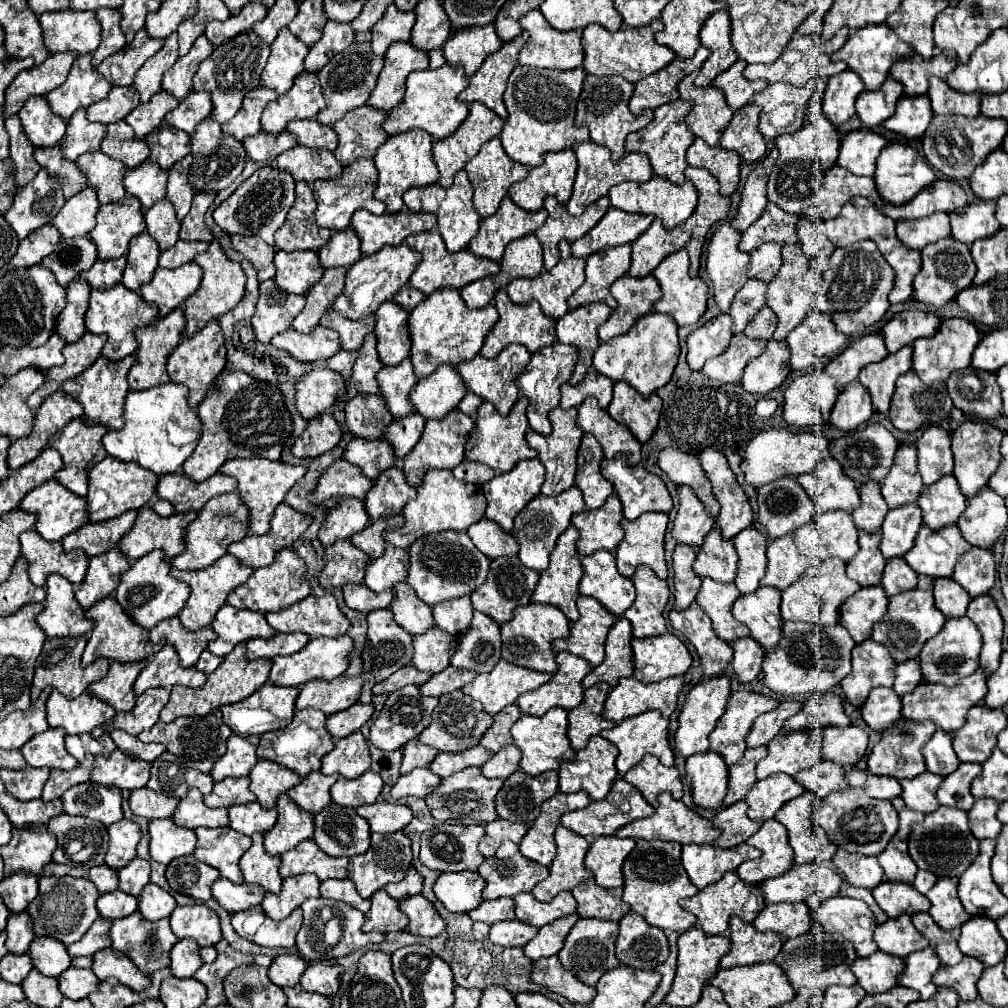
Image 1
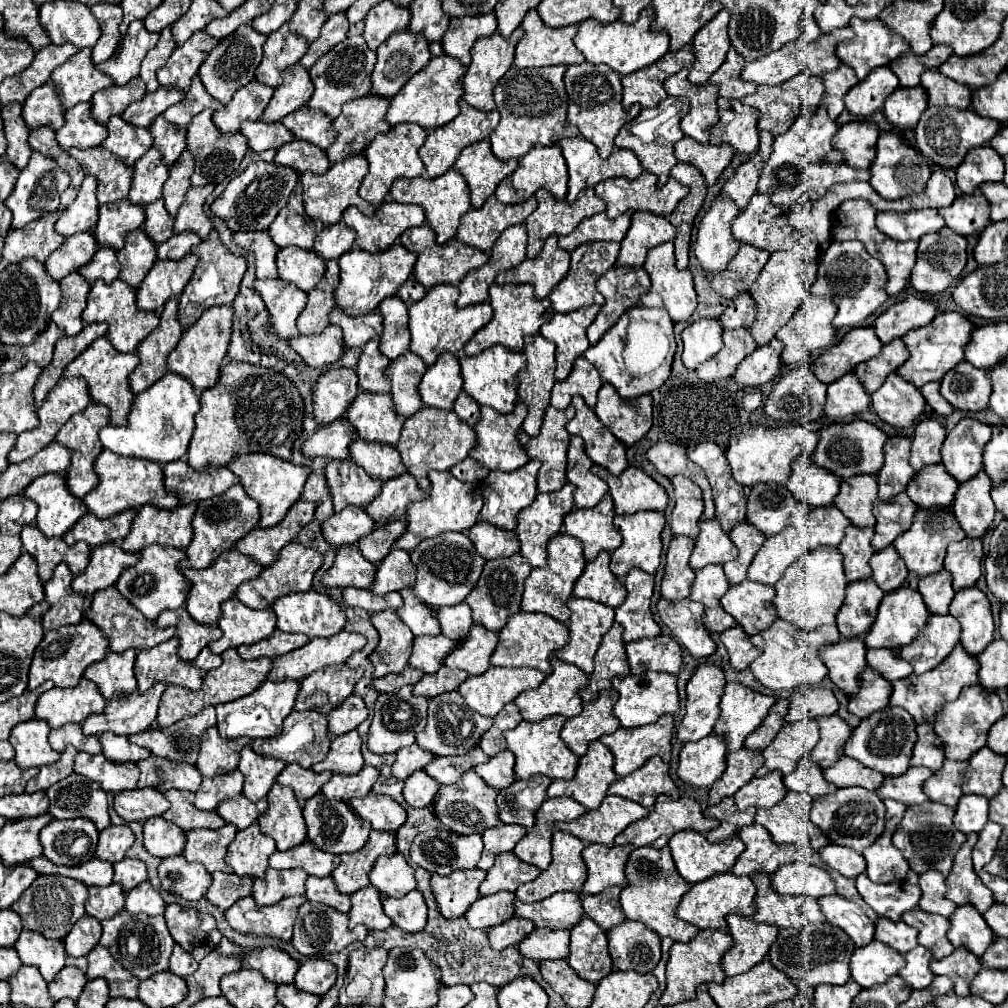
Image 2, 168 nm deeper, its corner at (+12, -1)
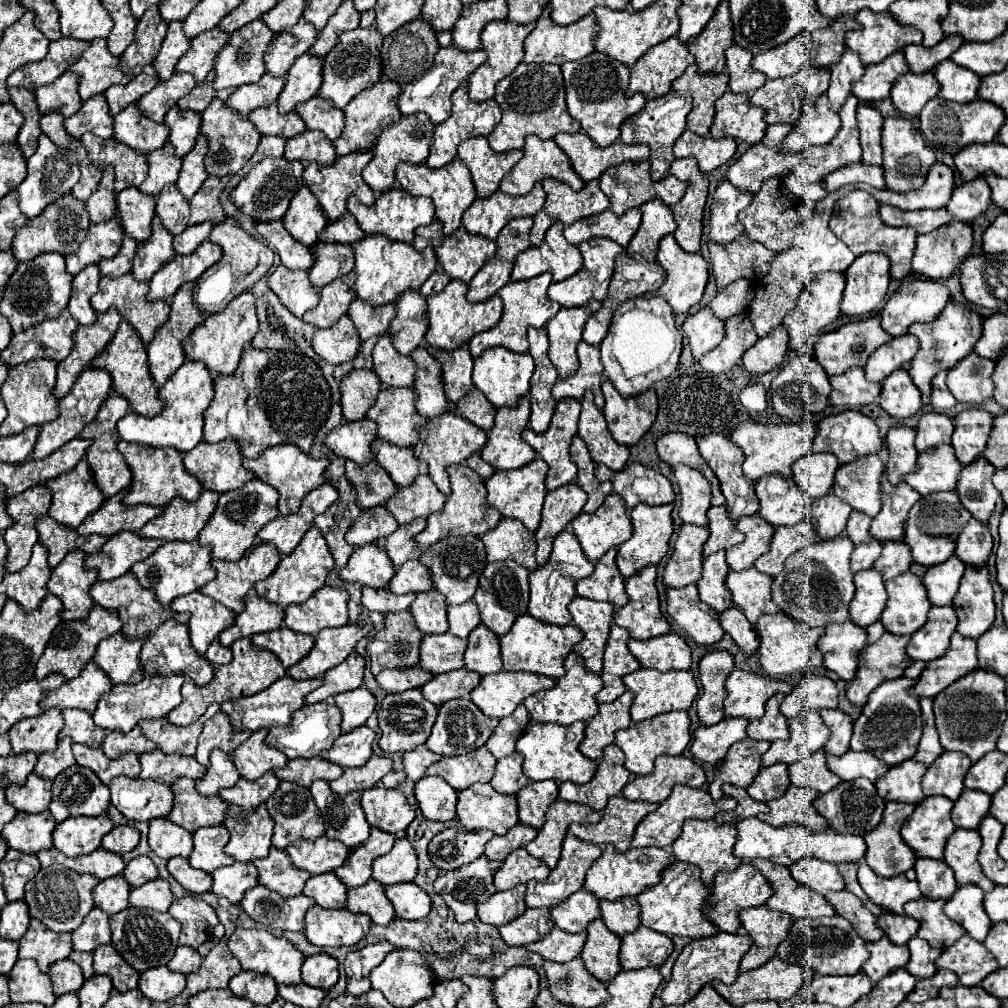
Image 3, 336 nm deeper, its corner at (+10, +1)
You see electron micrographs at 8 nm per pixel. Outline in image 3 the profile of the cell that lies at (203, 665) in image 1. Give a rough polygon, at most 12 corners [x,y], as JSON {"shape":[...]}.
{"shape":[[218,640],[210,644],[206,656],[212,664],[220,666],[232,660],[232,650]]}

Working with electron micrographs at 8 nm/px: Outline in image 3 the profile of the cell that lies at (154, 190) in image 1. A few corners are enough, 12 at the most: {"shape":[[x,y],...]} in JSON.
{"shape":[[170,142],[148,154],[150,170],[138,190],[158,196],[178,180],[182,158]]}

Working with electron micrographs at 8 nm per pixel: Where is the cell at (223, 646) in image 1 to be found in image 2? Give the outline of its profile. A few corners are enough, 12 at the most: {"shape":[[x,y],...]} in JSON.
{"shape":[[230,598],[222,604],[222,636],[214,654],[254,644],[276,630],[270,608],[252,610]]}

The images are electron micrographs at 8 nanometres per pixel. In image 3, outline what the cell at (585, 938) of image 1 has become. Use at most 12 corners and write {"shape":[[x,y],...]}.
{"shape":[[602,918],[588,924],[586,970],[610,982],[622,968],[620,936]]}

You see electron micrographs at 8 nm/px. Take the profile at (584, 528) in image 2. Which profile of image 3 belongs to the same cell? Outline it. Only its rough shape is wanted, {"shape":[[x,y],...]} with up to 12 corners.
{"shape":[[612,492],[580,512],[572,532],[596,562],[632,534],[624,500]]}

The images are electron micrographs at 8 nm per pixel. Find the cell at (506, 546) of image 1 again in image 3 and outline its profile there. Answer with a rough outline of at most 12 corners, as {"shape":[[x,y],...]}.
{"shape":[[502,518],[482,536],[488,562],[538,570],[534,534]]}

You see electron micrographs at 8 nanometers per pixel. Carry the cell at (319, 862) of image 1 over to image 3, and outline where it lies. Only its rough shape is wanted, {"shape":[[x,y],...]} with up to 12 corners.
{"shape":[[328,836],[286,850],[310,874],[336,870],[350,852]]}

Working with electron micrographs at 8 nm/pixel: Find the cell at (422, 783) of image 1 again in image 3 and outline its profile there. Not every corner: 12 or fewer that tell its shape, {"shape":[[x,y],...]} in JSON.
{"shape":[[444,778],[416,782],[422,814],[434,822],[456,818],[458,794]]}

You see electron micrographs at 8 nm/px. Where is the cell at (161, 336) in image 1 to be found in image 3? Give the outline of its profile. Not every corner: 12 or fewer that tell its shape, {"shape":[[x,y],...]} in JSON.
{"shape":[[188,282],[148,346],[158,386],[186,362],[184,340],[204,322]]}

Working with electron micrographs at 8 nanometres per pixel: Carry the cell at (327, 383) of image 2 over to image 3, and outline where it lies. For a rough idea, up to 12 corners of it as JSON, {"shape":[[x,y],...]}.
{"shape":[[372,370],[342,378],[344,418],[364,420],[382,390]]}

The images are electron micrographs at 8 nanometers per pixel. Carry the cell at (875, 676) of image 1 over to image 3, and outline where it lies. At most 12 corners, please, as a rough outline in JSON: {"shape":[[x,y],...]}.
{"shape":[[828,624],[820,636],[824,666],[852,680],[866,628]]}

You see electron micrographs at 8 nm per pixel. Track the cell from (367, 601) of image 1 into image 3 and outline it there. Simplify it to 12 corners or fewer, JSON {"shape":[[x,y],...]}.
{"shape":[[364,586],[362,604],[382,614],[408,610],[414,594]]}

